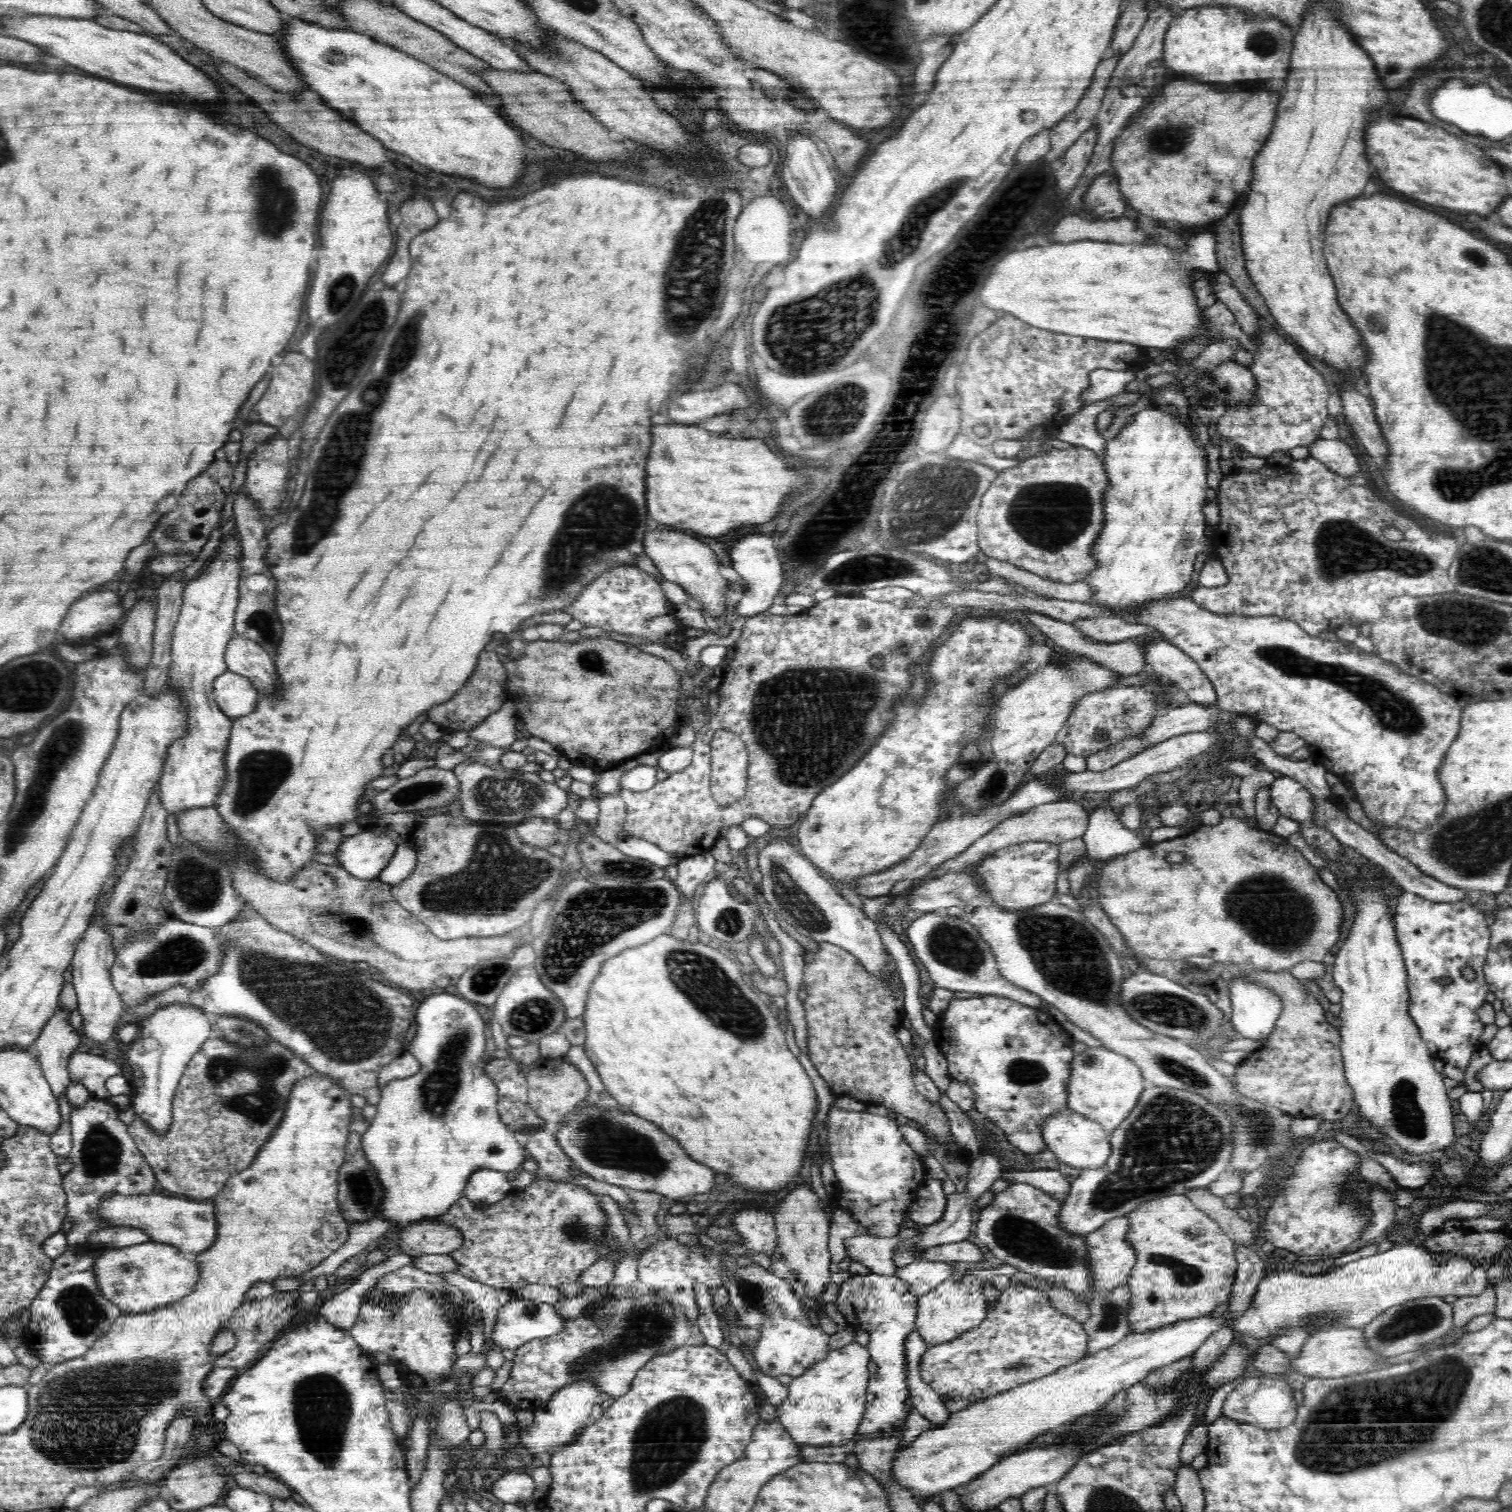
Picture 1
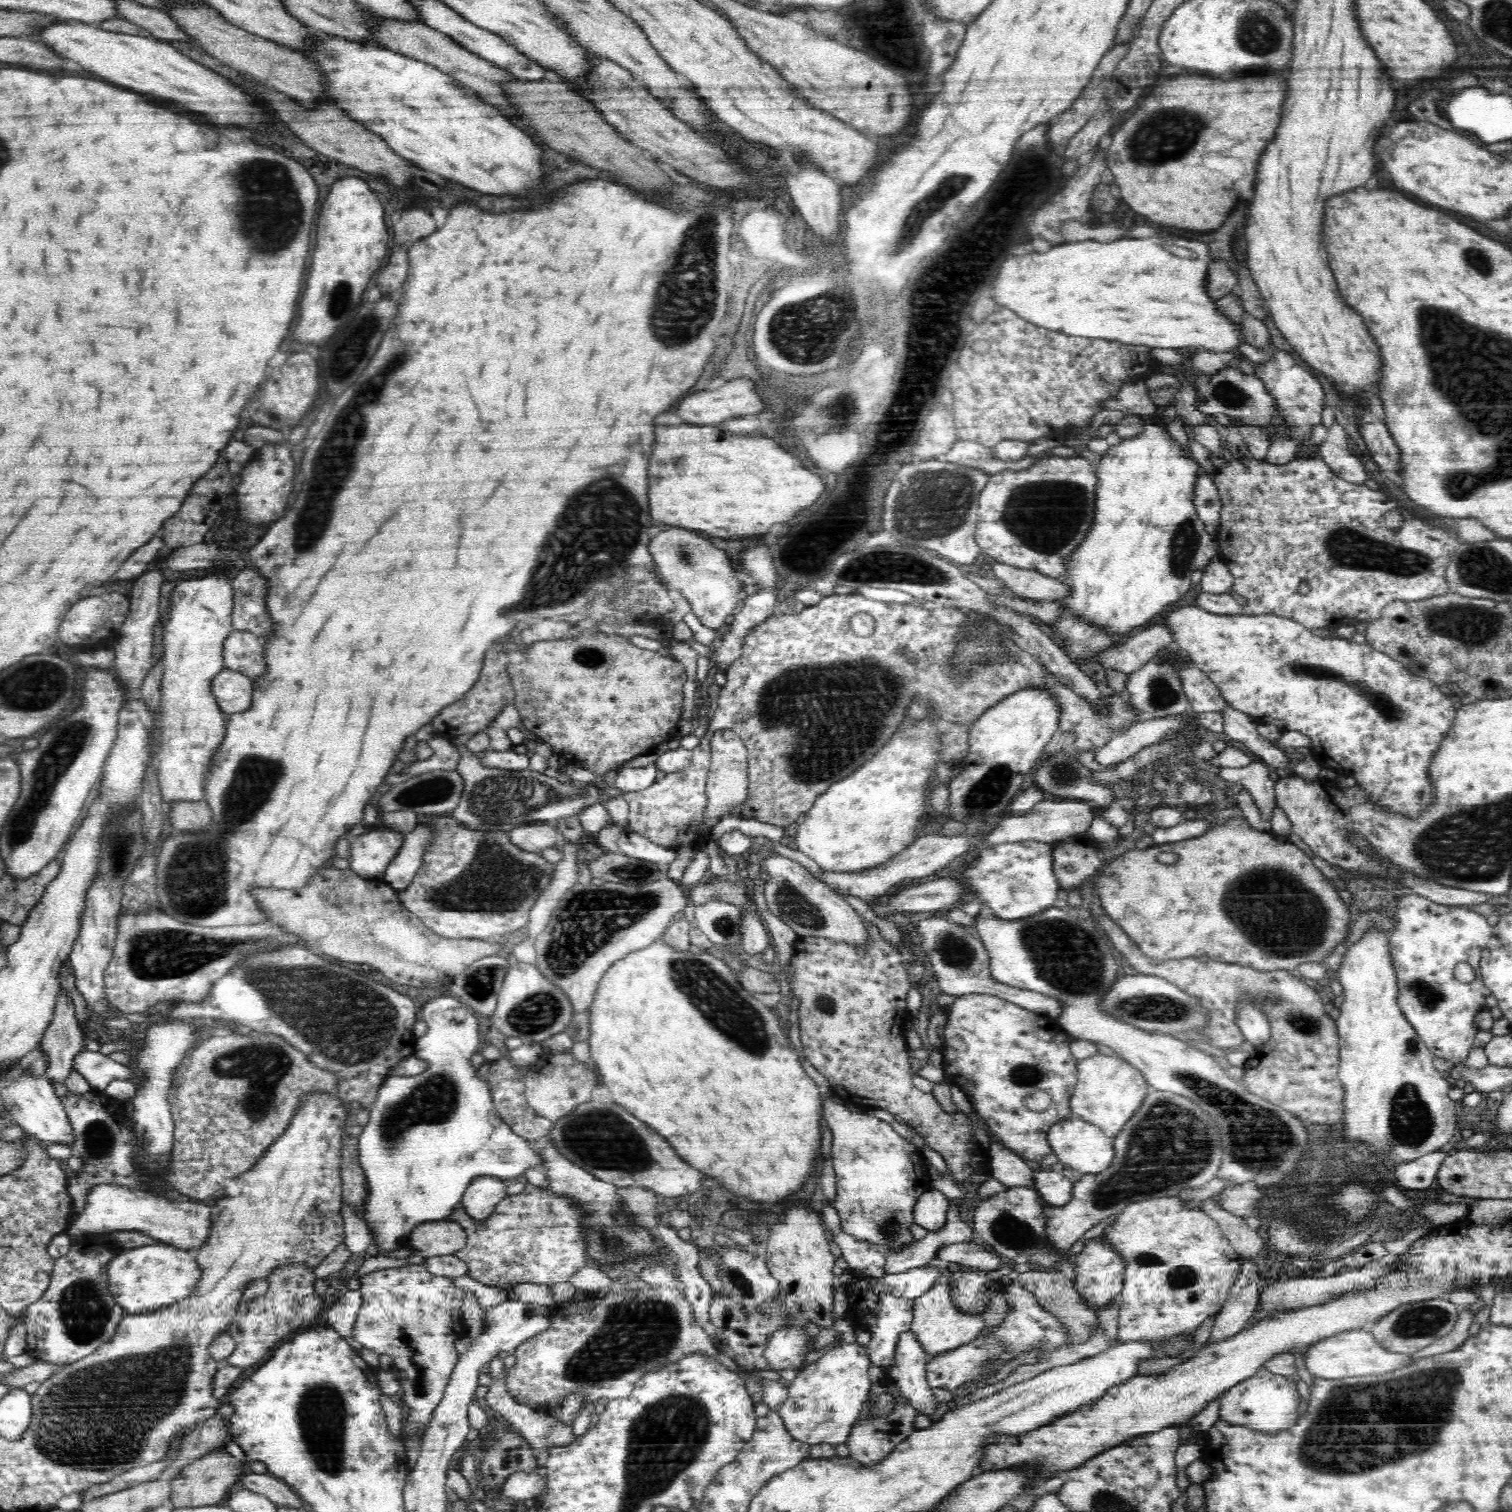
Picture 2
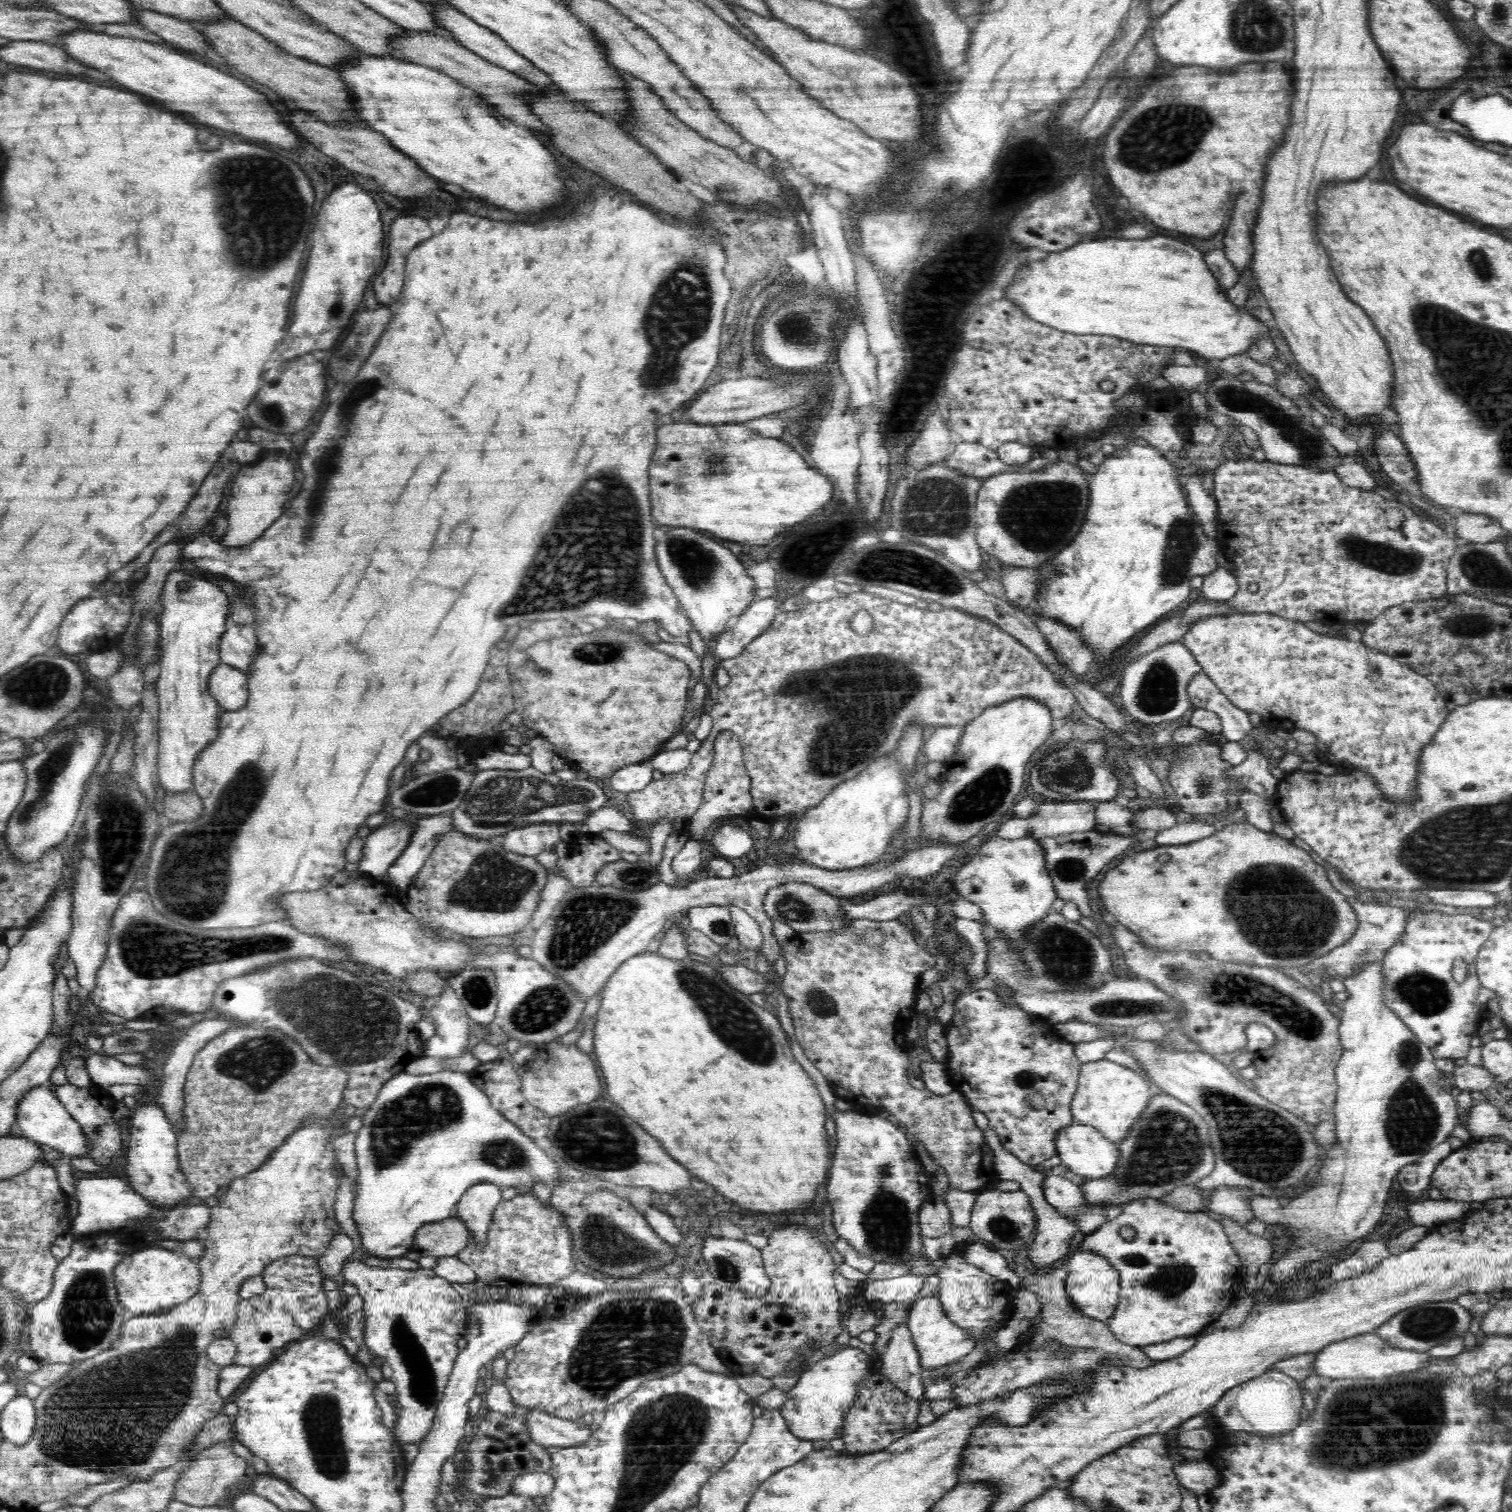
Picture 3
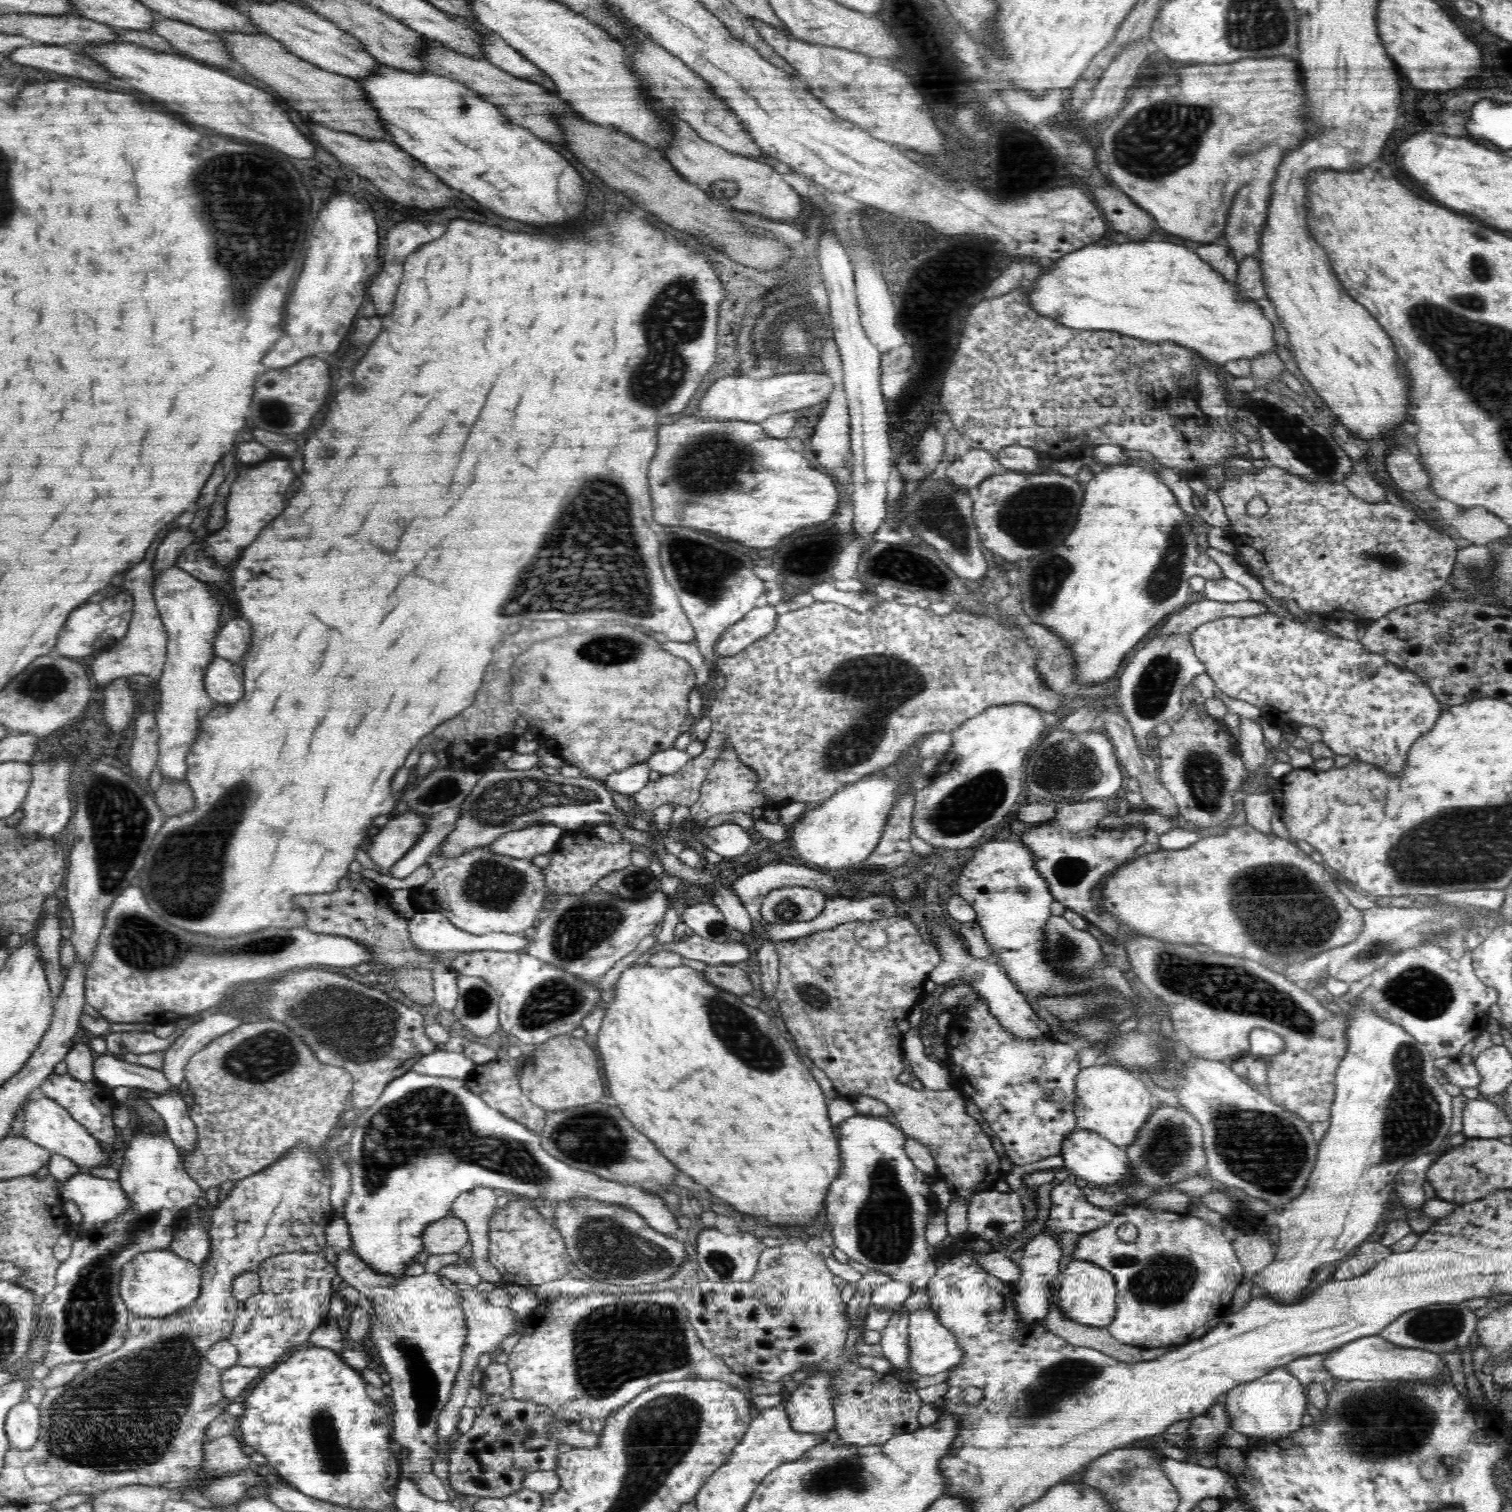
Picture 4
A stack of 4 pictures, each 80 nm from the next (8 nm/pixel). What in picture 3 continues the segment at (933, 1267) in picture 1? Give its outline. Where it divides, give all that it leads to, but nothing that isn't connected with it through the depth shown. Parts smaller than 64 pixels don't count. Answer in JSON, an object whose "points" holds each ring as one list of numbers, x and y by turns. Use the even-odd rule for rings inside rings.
{"points":[[904,1274,899,1277,870,1281,863,1285,863,1297,880,1304,912,1303,926,1284,926,1275]]}

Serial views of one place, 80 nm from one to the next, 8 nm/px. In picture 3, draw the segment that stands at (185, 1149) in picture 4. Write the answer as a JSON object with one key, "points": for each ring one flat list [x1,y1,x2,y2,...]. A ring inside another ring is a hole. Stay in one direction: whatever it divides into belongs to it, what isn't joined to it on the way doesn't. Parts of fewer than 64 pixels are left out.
{"points":[[212,1016,210,1019,202,1019,190,1026,186,1033,182,1035,180,1039,176,1040,176,1043,172,1046,172,1050,170,1050,170,1054,165,1057,166,1060,163,1066,164,1076,161,1081,163,1085,160,1086,158,1095,153,1099,147,1099,147,1101,156,1101,156,1103,164,1109,164,1113,168,1115,168,1119,170,1119,176,1134,178,1134,180,1130,184,1130,184,1126,186,1126,182,1112,182,1107,184,1106,183,1088,185,1078,187,1077,190,1066,192,1066,194,1057,210,1039,216,1038,216,1036,228,1029,230,1029,230,1021,228,1021,227,1018,225,1020,225,1017]]}

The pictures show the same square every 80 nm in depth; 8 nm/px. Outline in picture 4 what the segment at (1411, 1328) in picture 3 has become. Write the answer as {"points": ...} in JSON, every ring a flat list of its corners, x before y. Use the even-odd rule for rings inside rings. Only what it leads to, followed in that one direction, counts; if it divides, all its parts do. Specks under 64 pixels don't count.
{"points":[[1442,1303,1433,1306,1409,1310,1393,1320,1379,1335,1390,1342,1406,1348,1420,1348,1422,1350,1435,1352,1458,1351,1468,1346,1470,1336,1477,1328,1479,1318,1464,1303]]}

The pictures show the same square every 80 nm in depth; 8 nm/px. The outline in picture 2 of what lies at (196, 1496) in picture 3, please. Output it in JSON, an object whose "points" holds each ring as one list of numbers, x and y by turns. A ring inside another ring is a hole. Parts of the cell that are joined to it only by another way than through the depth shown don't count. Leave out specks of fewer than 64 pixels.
{"points":[[223,1448,204,1454,185,1466,176,1479,170,1481,169,1505,172,1508,206,1507,208,1504,218,1504,226,1498,230,1486,242,1476,240,1459,232,1457]]}

